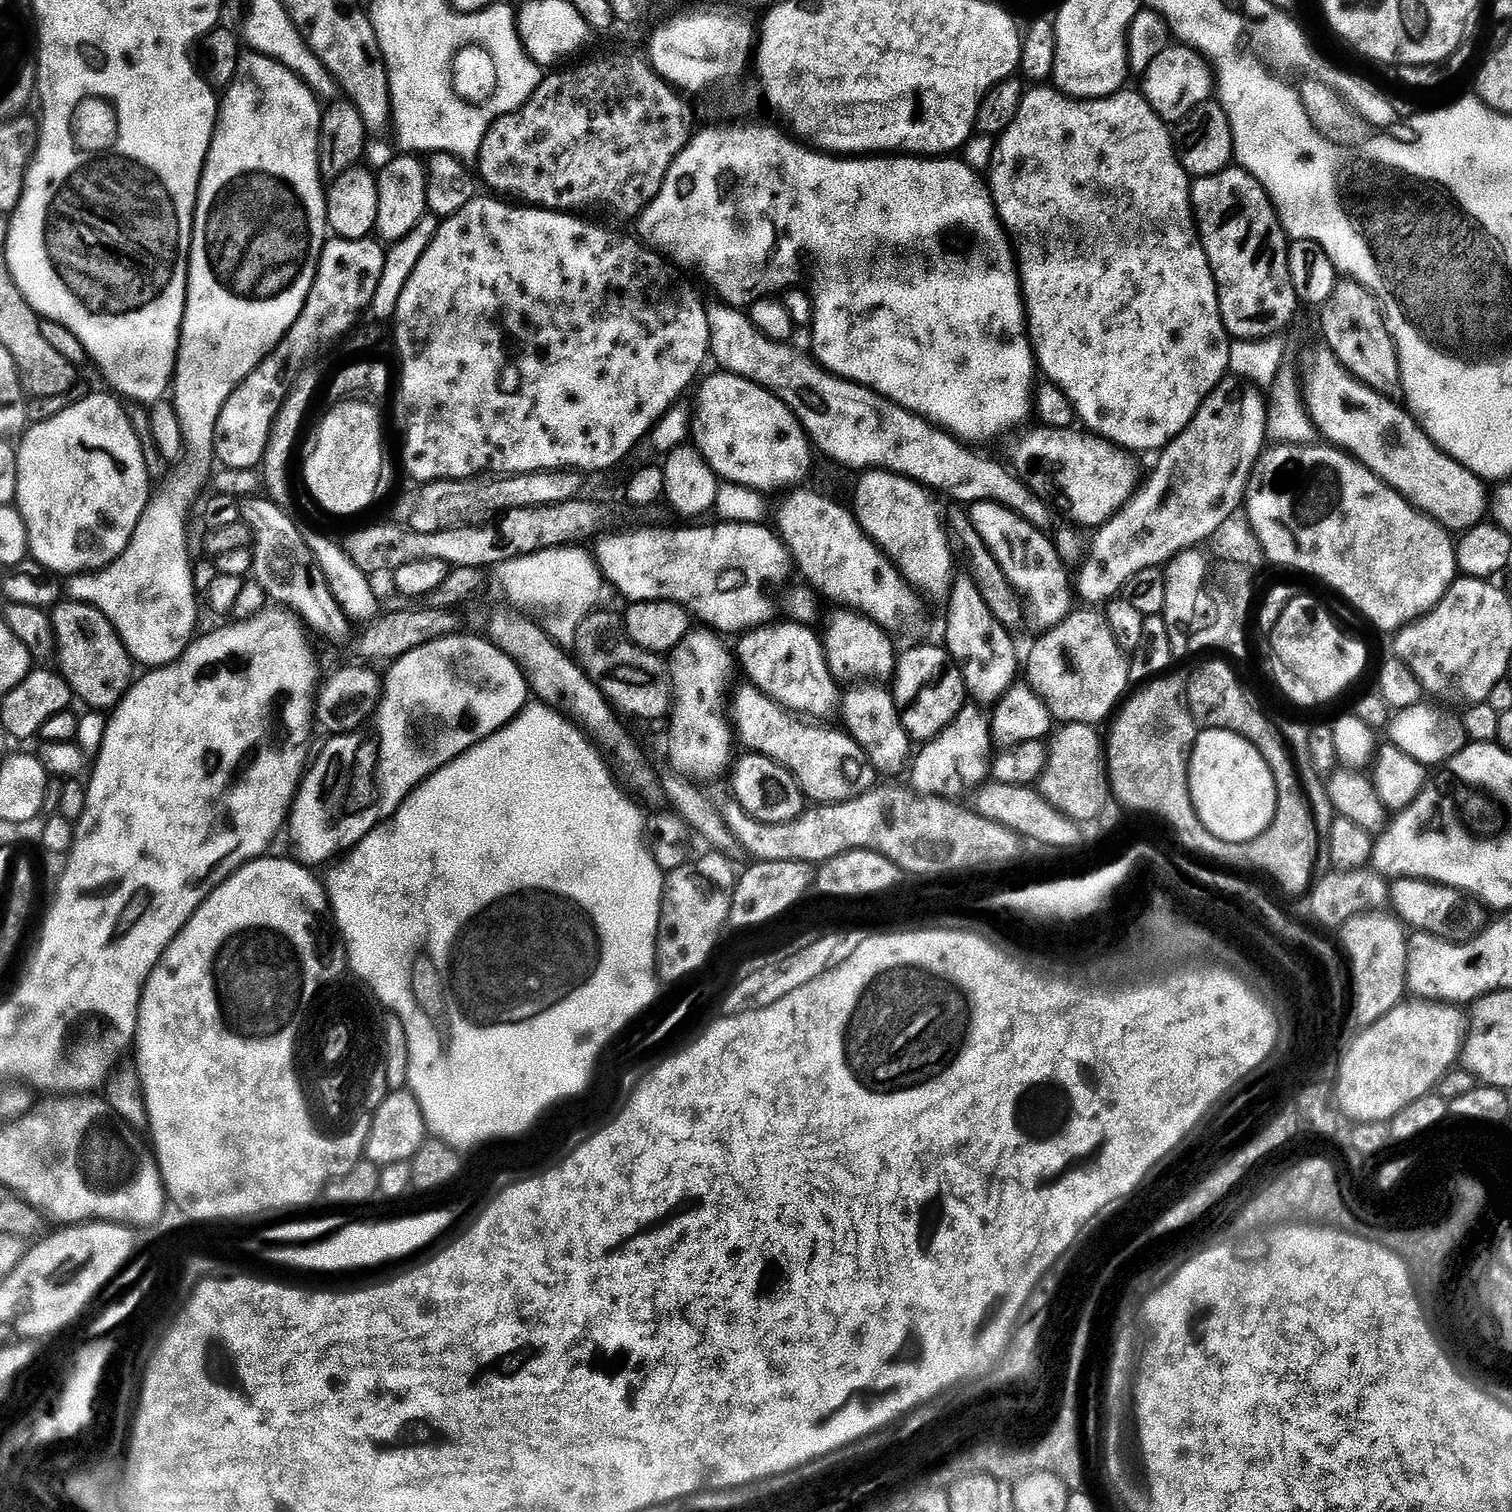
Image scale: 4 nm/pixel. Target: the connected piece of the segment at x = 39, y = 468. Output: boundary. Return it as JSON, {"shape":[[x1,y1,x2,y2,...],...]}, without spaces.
{"shape":[[93,391,86,398,74,402,69,408,62,410,62,414,58,414,49,420,33,423,23,433,22,439,24,441,18,444,16,448,18,478,16,479,14,507,22,514,22,518,26,522,28,550,31,559,42,565,43,568,48,568,57,574,65,574,64,572,68,572,67,574,87,574,102,569,107,564,112,564,116,561,122,554,122,550,126,550,126,546,138,526,138,518,142,518,142,514,146,510,150,499,150,488,148,492,150,475,146,466,146,458,143,457,142,446,139,445,138,435,135,434,134,426,125,412,125,405,115,395,109,394,107,391,104,392]]}

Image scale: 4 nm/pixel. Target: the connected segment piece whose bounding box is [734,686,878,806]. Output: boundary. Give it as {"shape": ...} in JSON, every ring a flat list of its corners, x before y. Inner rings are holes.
{"shape":[[747,686,741,690,740,694,736,698,736,720,734,716,734,724,738,731,738,736,740,736,743,742,748,746,747,751,752,754,759,754,770,758,774,762,778,762,787,772,791,772,793,778,800,783,800,788,804,792,805,797,813,805,823,806,825,804,841,804,847,800,856,800,864,792,871,792,873,788,877,787,878,784,878,773,876,767,868,761,868,755,858,746,858,742,853,740,851,736,848,735,847,731,841,730,839,727,836,728,823,728,823,723,820,722,809,722,807,719,801,718,799,715,793,714,788,711,787,708,783,708,780,704,776,704,772,701,769,696,765,696,759,688,755,686]]}

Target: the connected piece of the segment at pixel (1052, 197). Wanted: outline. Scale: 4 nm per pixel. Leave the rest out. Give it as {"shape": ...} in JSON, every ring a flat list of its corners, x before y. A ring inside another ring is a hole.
{"shape":[[1032,86,1027,89,1022,98,1022,106,1018,106,1018,118,1010,122,1010,126,1005,132,1001,132,996,140,996,149,992,159,990,169,990,187,992,189,992,201,996,204,996,214,1000,217,1000,223,1004,226,1004,231,1008,233,1013,245,1014,255,1018,261,1018,271,1020,273,1020,291,1024,293,1024,311,1026,313,1026,327,1028,339,1032,341,1032,351,1041,373,1048,375,1047,379,1060,388,1062,394,1066,396,1073,406,1075,415,1079,423,1089,432,1109,440,1111,444,1119,444,1120,447,1128,449,1133,454,1140,452,1152,452,1162,450,1175,436,1182,434,1186,426,1194,418,1194,414,1202,406,1202,402,1211,394,1221,380,1229,375,1230,352,1233,341,1228,332,1224,329,1224,323,1220,317,1220,299,1216,293,1216,283,1210,270,1210,262,1206,258,1204,248,1200,245,1200,233,1196,231,1196,217,1192,211,1192,190,1190,187,1190,177,1176,157,1176,145,1173,133,1169,125,1161,120,1159,114,1148,105,1139,91,1128,92,1121,90,1112,96,1102,96,1099,100,1077,100,1071,96,1065,96,1063,92,1052,86]]}

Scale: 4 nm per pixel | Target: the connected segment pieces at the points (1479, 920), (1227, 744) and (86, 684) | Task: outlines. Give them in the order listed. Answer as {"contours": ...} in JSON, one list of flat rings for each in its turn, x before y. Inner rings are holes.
{"contours":[[[1394,880,1390,884,1391,911,1409,929,1420,934,1438,936,1442,940,1463,942,1485,927,1485,909,1475,899,1445,884,1433,884,1430,880]],[[1221,728,1201,731,1188,764,1188,789,1201,822,1219,840,1245,844,1272,825,1278,807,1278,778,1246,738]],[[61,602,51,609,50,615,56,631,58,671,71,686,73,697,89,704,87,707,92,710,117,708,134,683,134,661,106,614,92,604]]]}

